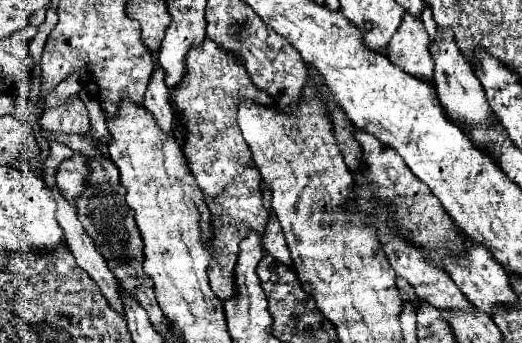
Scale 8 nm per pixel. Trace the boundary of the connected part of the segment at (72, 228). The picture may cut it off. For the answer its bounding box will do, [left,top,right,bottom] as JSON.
[56,193,124,317]

